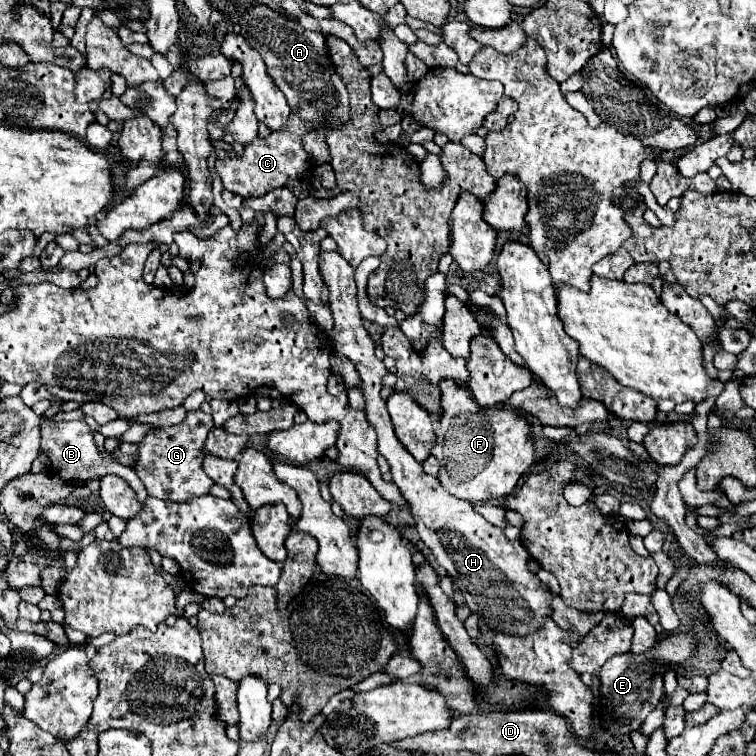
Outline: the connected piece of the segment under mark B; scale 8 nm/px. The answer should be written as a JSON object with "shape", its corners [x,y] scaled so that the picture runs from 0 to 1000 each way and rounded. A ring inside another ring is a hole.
{"shape":[[[57,552],[57,562],[54,562],[54,597],[65,599],[67,607],[67,620],[86,636],[91,639],[102,639],[102,636],[118,636],[118,634],[134,634],[144,626],[157,628],[171,644],[176,644],[176,649],[181,652],[181,660],[187,665],[192,665],[194,660],[194,649],[192,642],[187,639],[187,634],[181,631],[181,626],[176,623],[176,618],[165,618],[160,612],[147,610],[144,604],[134,602],[126,591],[123,583],[123,570],[112,557],[81,557],[81,560],[67,560],[65,552]]]}

